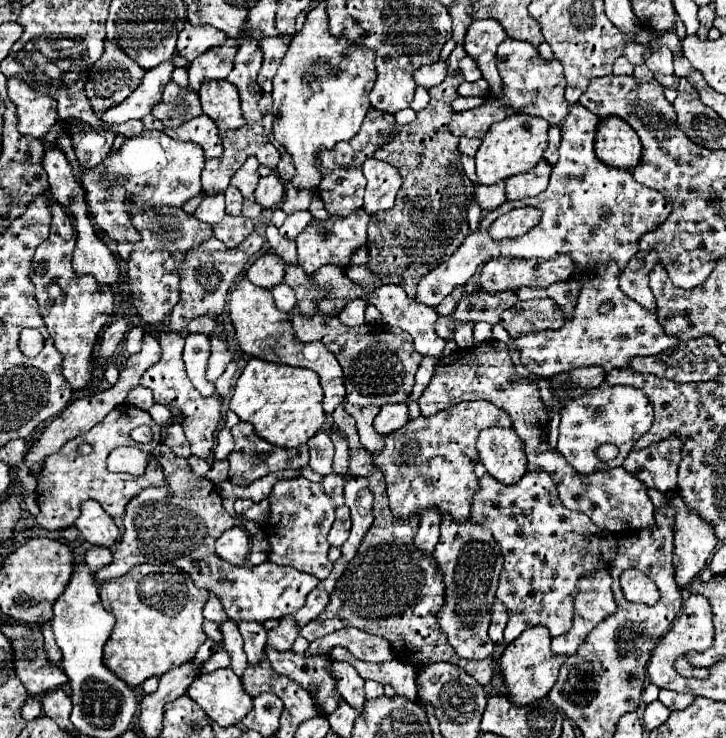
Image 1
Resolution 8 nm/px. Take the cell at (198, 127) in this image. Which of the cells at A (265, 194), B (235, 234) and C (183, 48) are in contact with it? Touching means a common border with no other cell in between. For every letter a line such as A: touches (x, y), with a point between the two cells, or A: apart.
A: apart
B: apart
C: apart

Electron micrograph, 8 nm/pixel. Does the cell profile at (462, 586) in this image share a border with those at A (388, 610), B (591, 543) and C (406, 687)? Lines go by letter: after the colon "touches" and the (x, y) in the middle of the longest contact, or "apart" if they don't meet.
A: touches (442, 609)
B: touches (499, 547)
C: apart

